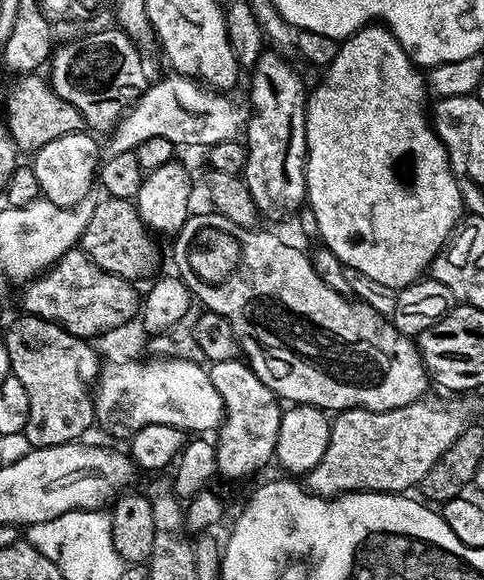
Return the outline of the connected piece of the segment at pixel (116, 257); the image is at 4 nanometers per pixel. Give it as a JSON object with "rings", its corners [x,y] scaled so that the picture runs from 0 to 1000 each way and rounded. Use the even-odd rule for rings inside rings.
{"rings":[[[217,340],[194,352],[188,384],[180,384],[180,398],[171,398],[163,428],[205,460],[213,460],[213,467],[283,488],[289,478],[314,479],[326,469],[324,422],[316,414],[318,403],[295,384],[275,347]]]}

